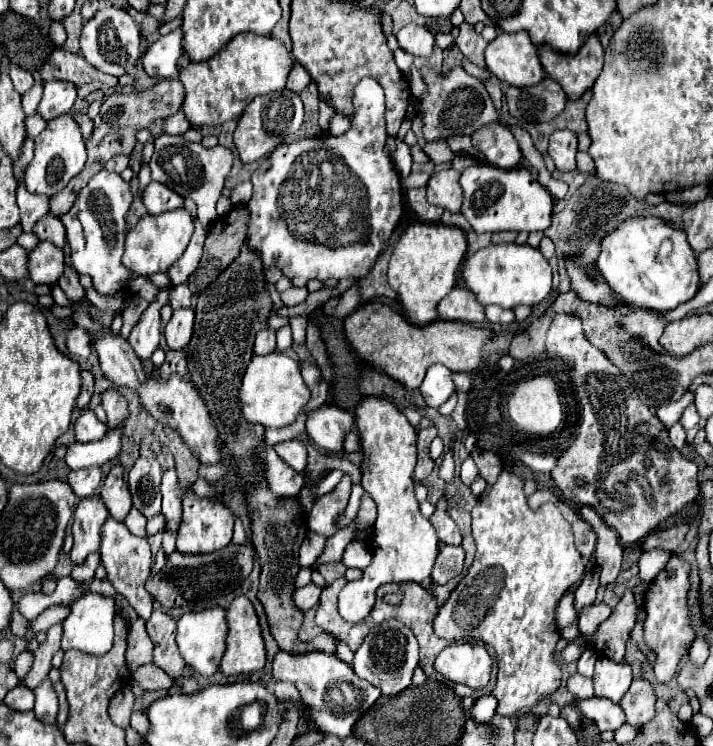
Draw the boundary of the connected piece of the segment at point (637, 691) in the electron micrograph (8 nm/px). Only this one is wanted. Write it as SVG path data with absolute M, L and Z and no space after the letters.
M642 678L634 680L628 692L624 694L624 698L620 700L620 706L626 712L626 722L642 728L654 716L654 702L656 702L656 694L650 682Z

